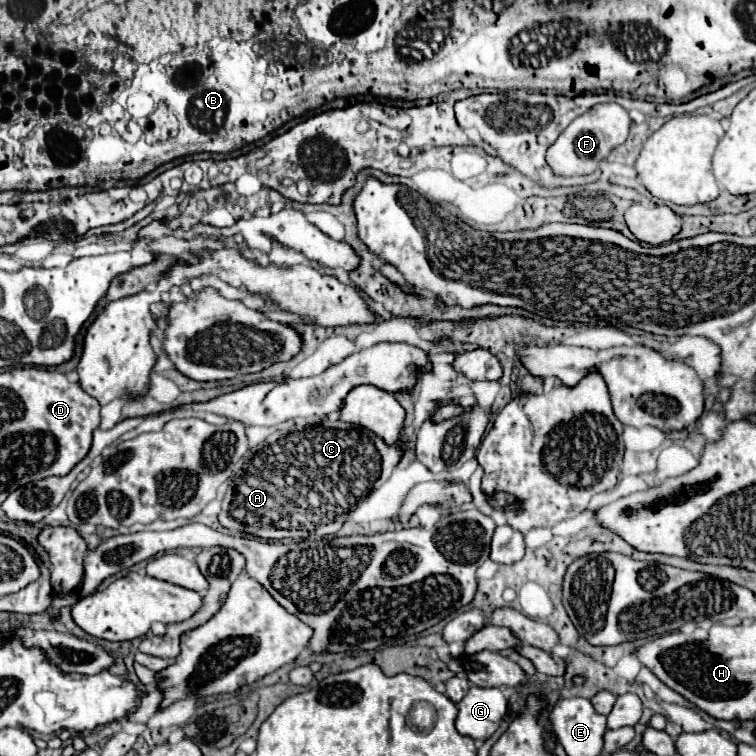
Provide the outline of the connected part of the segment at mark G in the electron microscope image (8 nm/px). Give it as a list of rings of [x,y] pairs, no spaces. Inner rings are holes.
[[[472,686],[468,694],[456,704],[458,718],[456,730],[472,740],[488,740],[500,726],[508,700],[500,688],[478,688]]]

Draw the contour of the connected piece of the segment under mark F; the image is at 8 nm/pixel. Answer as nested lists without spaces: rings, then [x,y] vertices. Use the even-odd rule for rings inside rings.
[[[600,104],[576,118],[548,148],[546,162],[556,176],[586,176],[600,168],[600,162],[610,156],[614,148],[626,142],[630,130],[630,116],[618,104]]]

